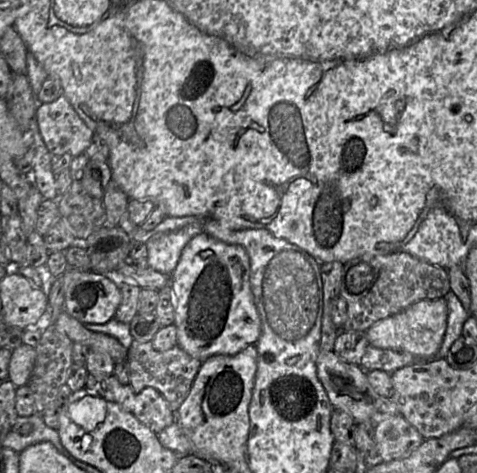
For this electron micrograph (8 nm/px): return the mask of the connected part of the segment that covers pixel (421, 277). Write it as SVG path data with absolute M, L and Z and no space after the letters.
M406 252L363 255L343 265L340 296L347 303L344 331L367 331L375 322L422 299L438 299L450 291L447 270Z

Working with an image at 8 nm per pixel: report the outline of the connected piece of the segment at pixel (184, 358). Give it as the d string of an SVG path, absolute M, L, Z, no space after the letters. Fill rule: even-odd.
M133 340L128 348L126 362L129 369L129 385L135 393L144 388L156 389L176 412L189 394L192 384L198 374L202 362L190 356L178 345L167 351L156 350L151 341L138 342Z

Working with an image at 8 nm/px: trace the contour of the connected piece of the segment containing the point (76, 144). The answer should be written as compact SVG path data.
M64 94L50 103L38 103L36 121L52 155L83 154L94 134Z

